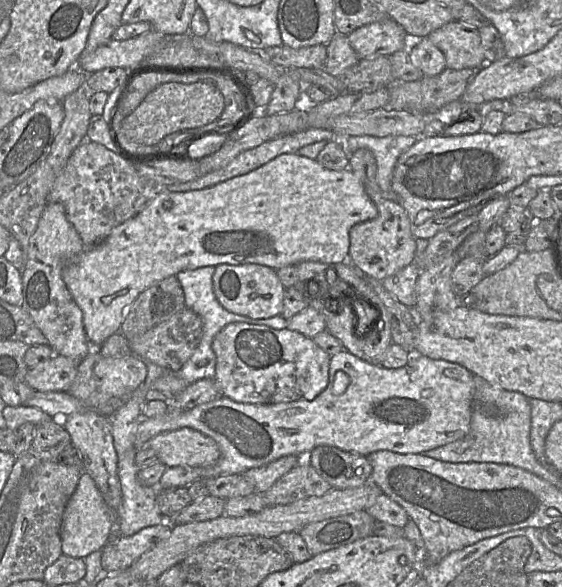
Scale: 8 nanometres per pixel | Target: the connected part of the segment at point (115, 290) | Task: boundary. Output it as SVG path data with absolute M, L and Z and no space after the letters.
M298 153L281 154L244 175L208 188L186 192L162 190L137 214L117 225L104 240L86 248L82 254L69 256L62 277L82 310L87 338L97 348L120 331L125 313L137 296L169 276L219 264L254 263L278 270L304 261L347 262L350 229L357 223L376 218L378 213L377 206L350 167L331 170L316 159Z

